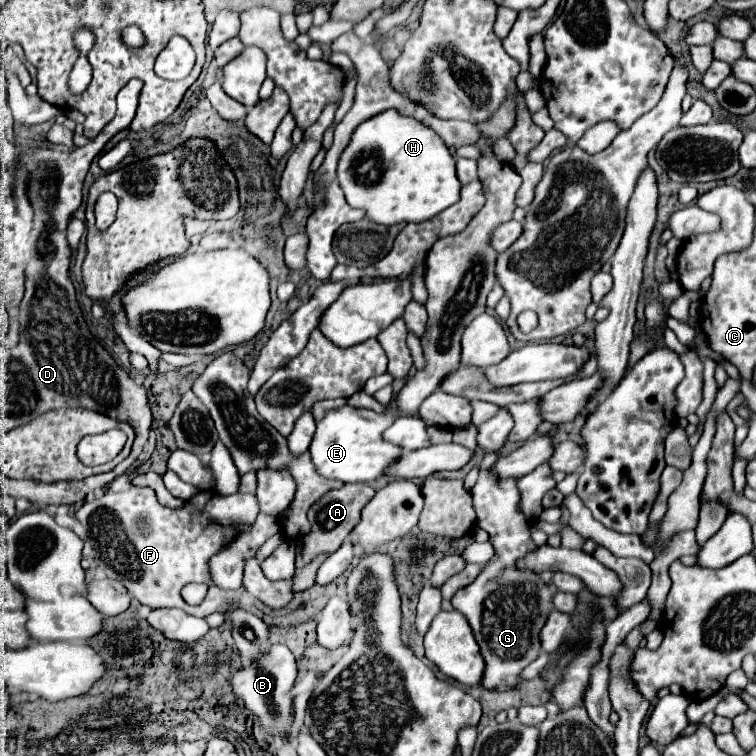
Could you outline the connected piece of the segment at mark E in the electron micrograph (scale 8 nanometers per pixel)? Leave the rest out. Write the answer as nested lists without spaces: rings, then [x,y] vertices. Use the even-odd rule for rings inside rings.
[[[342,406],[330,410],[318,424],[316,434],[310,444],[312,462],[318,470],[318,474],[326,478],[336,478],[342,482],[372,482],[384,476],[386,468],[394,464],[404,450],[400,446],[386,442],[382,432],[394,424],[394,416],[388,416],[388,412],[372,412],[368,408],[352,408]]]

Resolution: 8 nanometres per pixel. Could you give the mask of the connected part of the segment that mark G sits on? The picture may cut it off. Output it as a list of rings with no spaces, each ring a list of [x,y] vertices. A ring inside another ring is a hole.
[[[504,408],[492,420],[478,426],[478,446],[482,448],[484,456],[480,460],[482,470],[478,482],[472,488],[472,506],[476,512],[476,524],[490,534],[494,558],[482,568],[472,584],[452,596],[452,606],[468,618],[478,640],[486,662],[480,686],[490,692],[504,692],[514,688],[520,682],[522,670],[538,658],[542,650],[540,628],[544,628],[550,612],[554,610],[552,596],[556,594],[556,588],[542,582],[538,572],[518,568],[518,560],[528,552],[534,552],[538,546],[534,544],[528,530],[530,520],[520,510],[520,490],[516,480],[496,480],[496,476],[488,472],[512,426],[512,416],[508,416]]]

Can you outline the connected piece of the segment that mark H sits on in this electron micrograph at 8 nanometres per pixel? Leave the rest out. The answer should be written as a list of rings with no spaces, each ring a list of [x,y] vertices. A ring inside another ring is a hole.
[[[386,110],[356,128],[338,162],[338,180],[352,208],[364,208],[376,224],[424,222],[460,200],[456,160],[444,140],[428,126]],[[360,166],[372,166],[370,180],[360,176]]]

